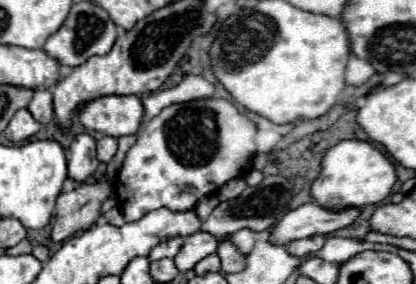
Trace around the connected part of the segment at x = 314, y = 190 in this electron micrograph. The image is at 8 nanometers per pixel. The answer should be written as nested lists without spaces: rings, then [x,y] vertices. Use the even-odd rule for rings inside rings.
[[[344,140],[332,146],[320,164],[320,174],[310,186],[312,200],[326,210],[346,210],[346,208],[364,208],[382,204],[392,192],[396,182],[396,172],[390,160],[370,142]]]

